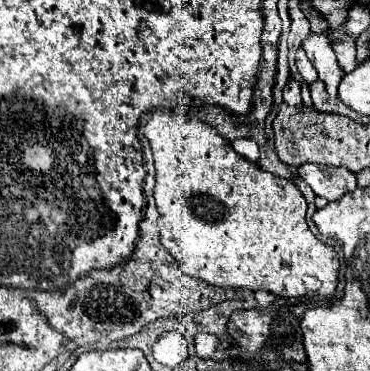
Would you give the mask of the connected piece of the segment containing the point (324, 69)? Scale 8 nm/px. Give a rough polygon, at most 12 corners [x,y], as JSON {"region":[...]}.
{"region":[[325,33],[303,41],[327,93],[337,97],[345,73]]}

